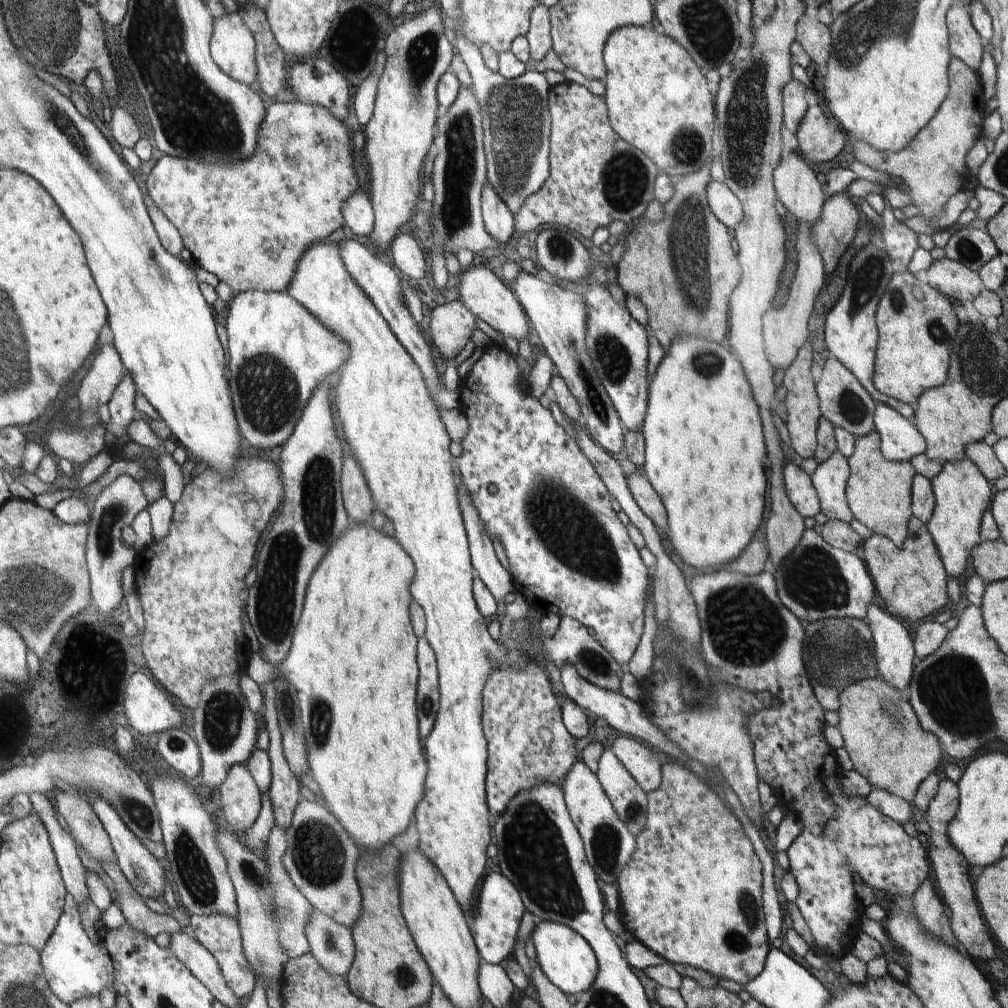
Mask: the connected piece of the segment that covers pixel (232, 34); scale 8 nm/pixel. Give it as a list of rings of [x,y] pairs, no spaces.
[[[237,12],[213,20],[209,52],[217,68],[221,68],[221,72],[225,72],[231,80],[255,88],[255,40]]]

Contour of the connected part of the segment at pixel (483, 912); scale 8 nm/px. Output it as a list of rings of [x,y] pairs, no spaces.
[[[485,874],[477,892],[479,892],[477,912],[473,916],[473,922],[469,924],[469,930],[473,934],[473,942],[479,952],[479,958],[487,964],[499,966],[503,958],[507,958],[515,948],[515,940],[517,940],[521,918],[525,914],[525,906],[521,902],[521,896],[517,894],[517,888],[503,874],[489,874],[489,876]]]

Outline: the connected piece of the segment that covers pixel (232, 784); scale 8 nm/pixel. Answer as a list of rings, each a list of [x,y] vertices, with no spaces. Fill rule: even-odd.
[[[243,764],[229,768],[227,778],[217,788],[213,808],[225,816],[225,822],[235,830],[233,834],[255,824],[261,812],[261,792]]]

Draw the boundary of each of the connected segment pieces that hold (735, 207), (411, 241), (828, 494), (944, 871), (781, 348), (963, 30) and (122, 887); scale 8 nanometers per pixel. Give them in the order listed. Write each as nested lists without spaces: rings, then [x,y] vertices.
[[[711,180],[707,186],[707,202],[715,218],[723,222],[723,226],[729,228],[729,232],[733,232],[743,218],[741,202],[733,196],[733,192],[725,184]]]
[[[399,234],[391,240],[393,266],[409,278],[423,278],[427,270],[427,260],[423,258],[423,248],[413,234]]]
[[[835,450],[825,462],[821,462],[815,468],[815,472],[809,478],[817,492],[821,512],[829,520],[841,520],[849,524],[855,516],[849,510],[847,496],[845,496],[845,484],[849,478],[847,458],[839,450]]]
[[[931,848],[929,852],[929,866],[931,866],[931,874],[933,874],[933,886],[941,898],[943,904],[947,904],[947,908],[951,910],[951,930],[953,930],[953,936],[955,940],[965,948],[965,952],[969,954],[969,958],[975,958],[975,960],[993,960],[995,958],[995,948],[991,944],[991,938],[985,930],[985,920],[983,920],[983,914],[979,910],[979,904],[975,900],[975,892],[973,892],[973,882],[969,882],[969,874],[973,872],[965,858],[961,856],[961,852],[957,852],[955,848]]]
[[[797,222],[797,270],[795,270],[795,280],[791,284],[789,290],[789,298],[785,302],[785,306],[781,310],[771,308],[769,312],[763,314],[763,348],[765,348],[765,356],[769,360],[769,364],[777,370],[777,368],[787,368],[795,358],[797,352],[803,348],[803,344],[807,342],[807,334],[809,334],[809,314],[811,314],[811,306],[815,300],[815,294],[819,292],[819,286],[823,284],[823,260],[817,252],[817,246],[811,240],[811,226],[799,224]]]
[[[951,6],[947,10],[947,30],[949,30],[949,52],[951,58],[961,60],[969,70],[977,74],[981,64],[981,54],[985,50],[985,42],[971,26],[969,14],[965,14],[963,6]]]
[[[101,864],[101,868],[105,870],[105,874],[111,878],[113,886],[115,886],[115,894],[117,894],[115,898],[117,898],[119,910],[125,918],[125,924],[129,928],[145,934],[147,938],[155,938],[159,932],[179,934],[179,926],[171,916],[167,916],[167,914],[159,916],[157,912],[149,910],[143,904],[143,898],[133,890],[129,880],[125,880],[125,876],[121,874],[117,864]]]

